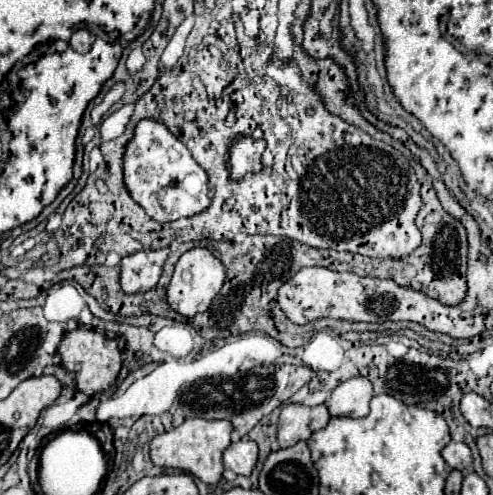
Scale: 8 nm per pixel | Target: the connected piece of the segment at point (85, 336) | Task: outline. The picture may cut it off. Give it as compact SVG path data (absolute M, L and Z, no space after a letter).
M78 327L76 331L70 331L58 349L62 357L62 367L66 371L72 371L76 377L76 387L86 393L88 397L106 391L118 377L120 367L122 367L122 353L118 349L118 343L114 339L108 339L106 335L100 335L94 329Z

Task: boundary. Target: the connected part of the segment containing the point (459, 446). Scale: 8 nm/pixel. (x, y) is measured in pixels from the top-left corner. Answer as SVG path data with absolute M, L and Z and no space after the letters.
M450 441L442 449L442 457L450 465L450 469L462 471L464 467L472 465L472 453L470 453L470 449L468 449L466 443L454 443L454 441Z

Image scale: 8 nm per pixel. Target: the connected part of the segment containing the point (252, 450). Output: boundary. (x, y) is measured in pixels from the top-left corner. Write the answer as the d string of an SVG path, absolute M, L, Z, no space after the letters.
M240 439L224 451L224 467L238 473L250 475L258 459L258 445L252 439Z

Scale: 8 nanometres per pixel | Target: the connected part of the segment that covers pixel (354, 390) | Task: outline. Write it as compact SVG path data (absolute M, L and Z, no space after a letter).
M352 377L340 383L330 399L326 399L326 407L332 417L366 417L368 403L372 399L372 385L366 377Z

